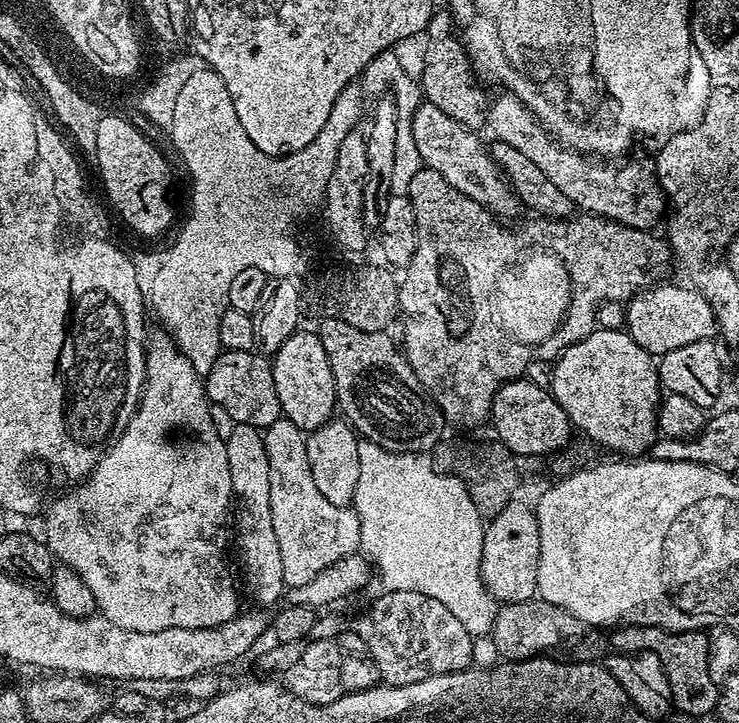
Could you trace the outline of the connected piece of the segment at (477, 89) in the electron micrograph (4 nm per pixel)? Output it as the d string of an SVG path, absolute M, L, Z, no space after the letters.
M446 12L433 13L426 34L428 44L426 44L424 68L418 79L425 101L440 108L444 114L448 114L450 118L460 122L469 130L475 132L484 130L487 125L490 98L486 96L487 91L472 79L468 57L463 51L459 37L455 34L451 15Z

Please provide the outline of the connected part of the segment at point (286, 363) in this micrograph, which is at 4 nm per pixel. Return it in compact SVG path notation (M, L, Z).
M297 330L290 338L286 338L276 355L271 357L270 363L274 374L274 390L278 390L283 419L298 426L301 432L311 434L315 428L321 428L333 419L338 408L337 390L319 335L315 331L304 331Z

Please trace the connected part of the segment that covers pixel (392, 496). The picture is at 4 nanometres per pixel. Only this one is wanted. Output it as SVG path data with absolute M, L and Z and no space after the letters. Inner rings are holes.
M359 439L358 483L352 509L359 518L361 551L373 561L385 591L411 590L436 598L474 638L489 635L498 604L481 582L480 564L485 529L483 517L478 514L460 479L442 475L436 471L429 457L420 455L418 452L388 451L369 440Z

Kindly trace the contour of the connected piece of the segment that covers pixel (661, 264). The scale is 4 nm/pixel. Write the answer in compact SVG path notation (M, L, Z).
M580 214L575 218L560 218L560 236L576 236L576 240L564 240L564 248L572 252L568 256L566 270L572 279L572 301L564 320L556 327L550 347L556 354L582 342L595 332L596 312L607 300L627 302L646 288L663 281L674 252L663 239L651 231L631 228L617 220L605 220L602 216Z

